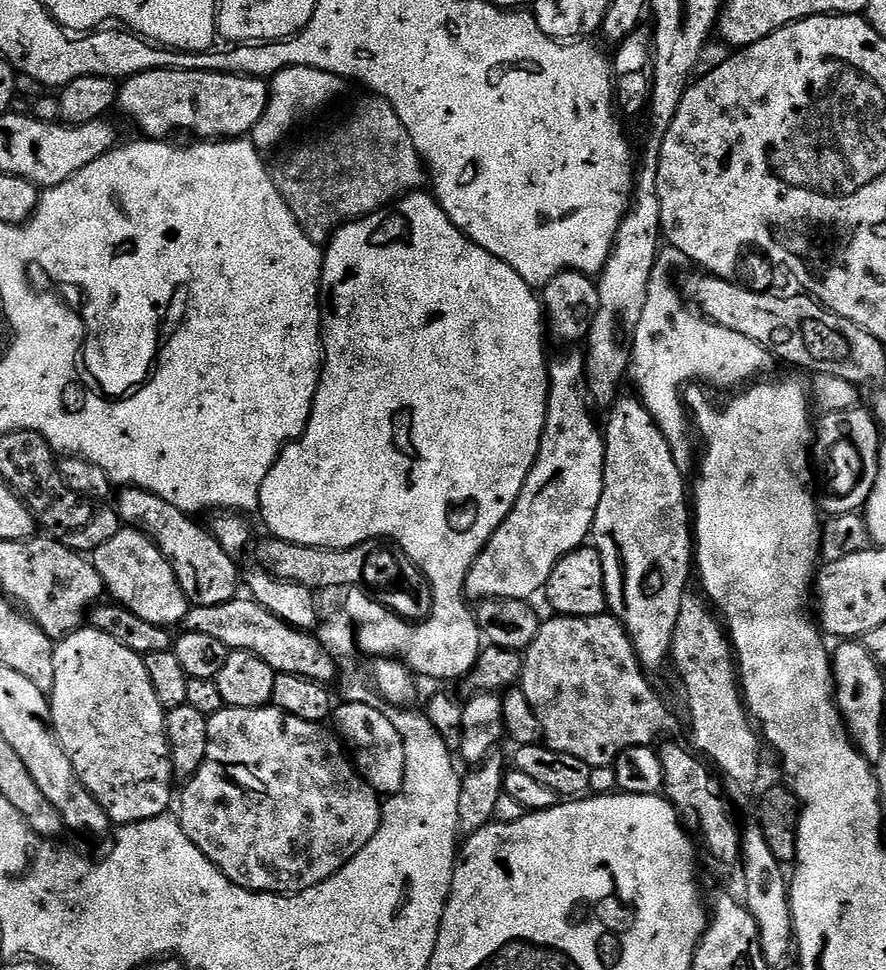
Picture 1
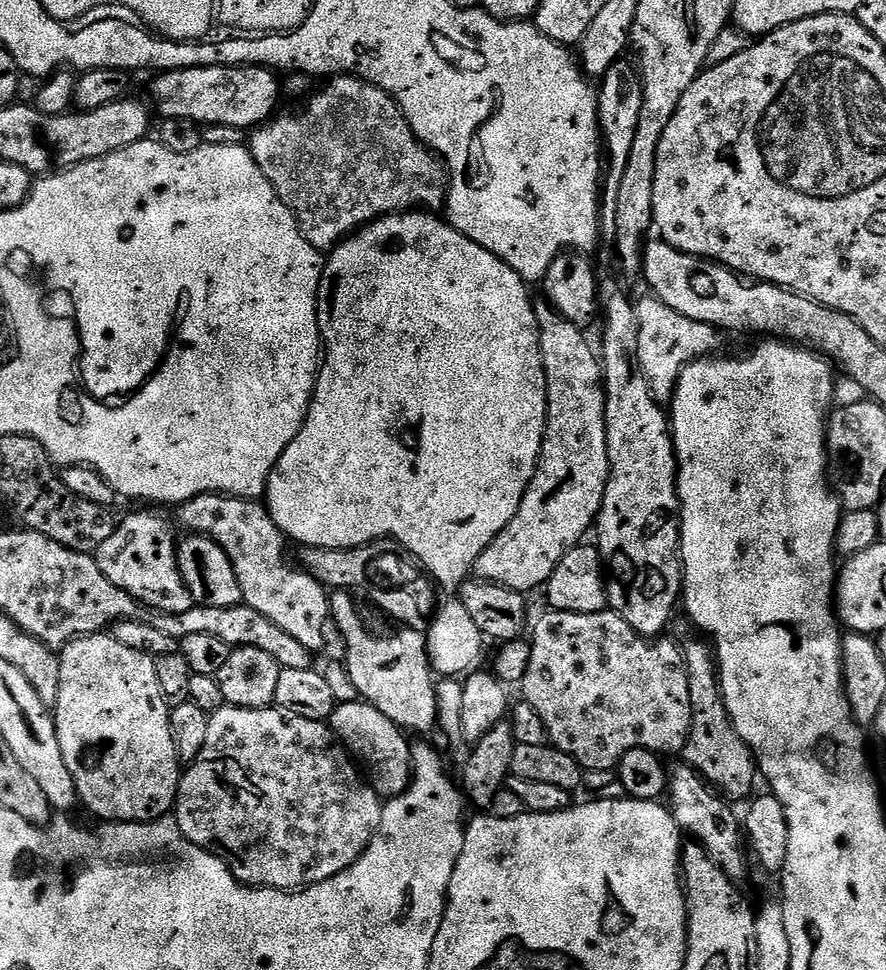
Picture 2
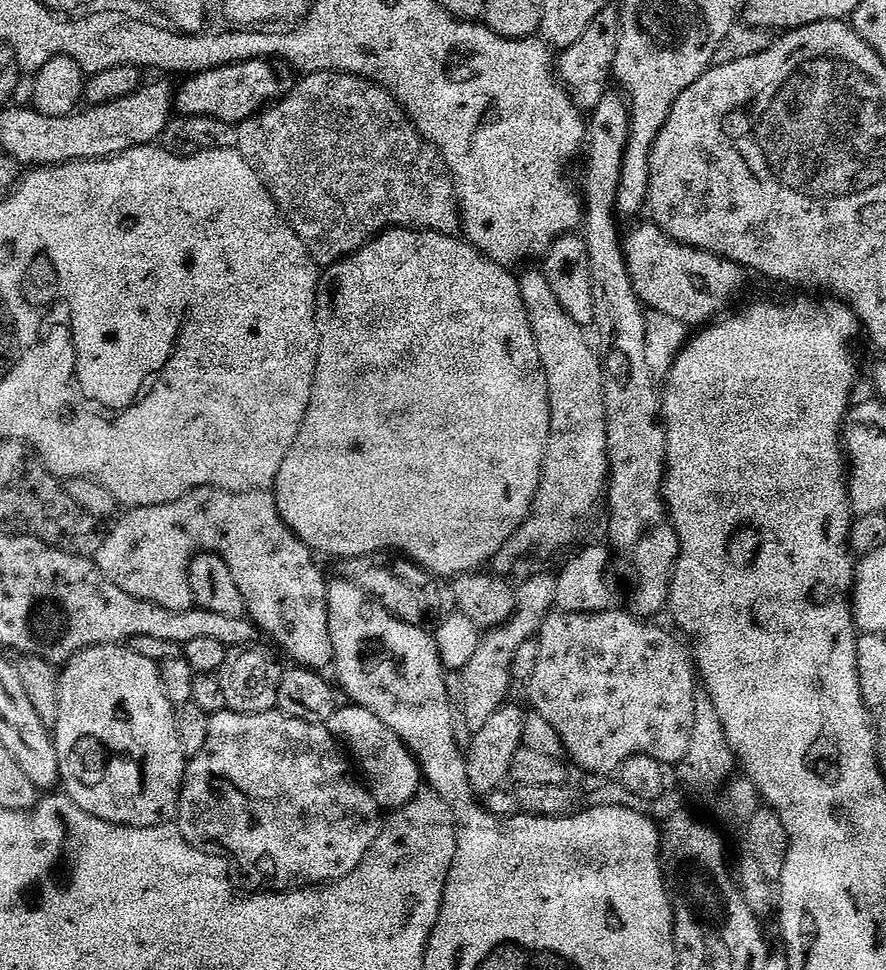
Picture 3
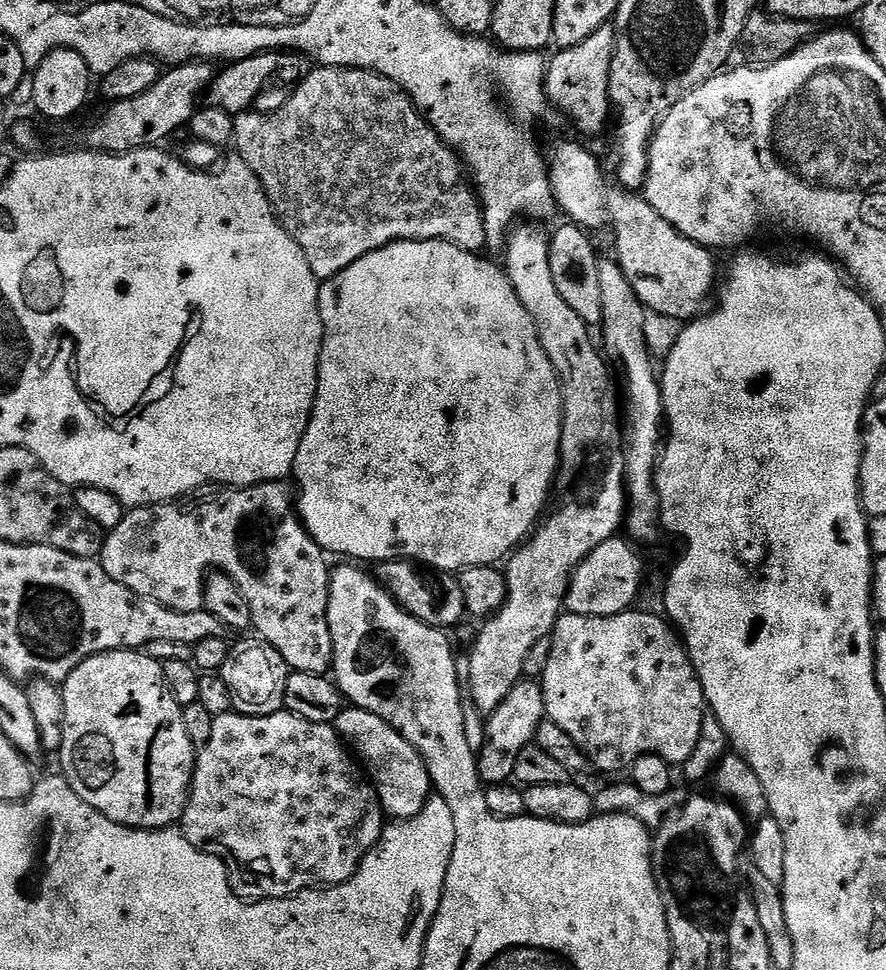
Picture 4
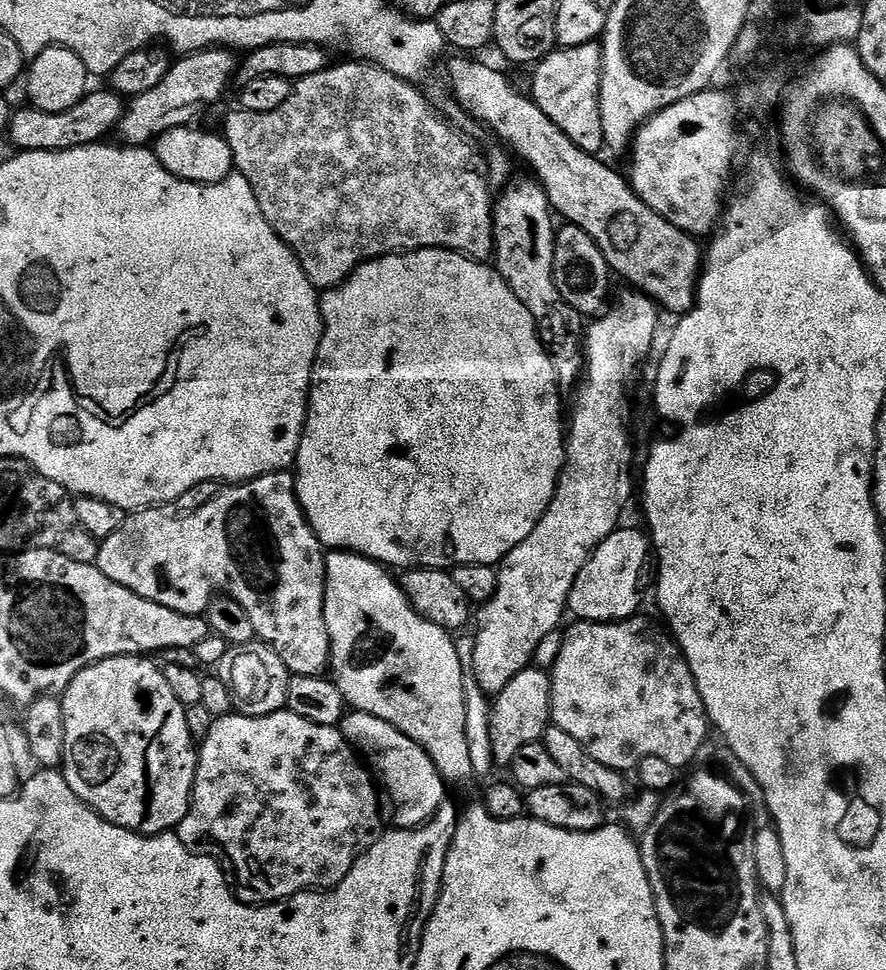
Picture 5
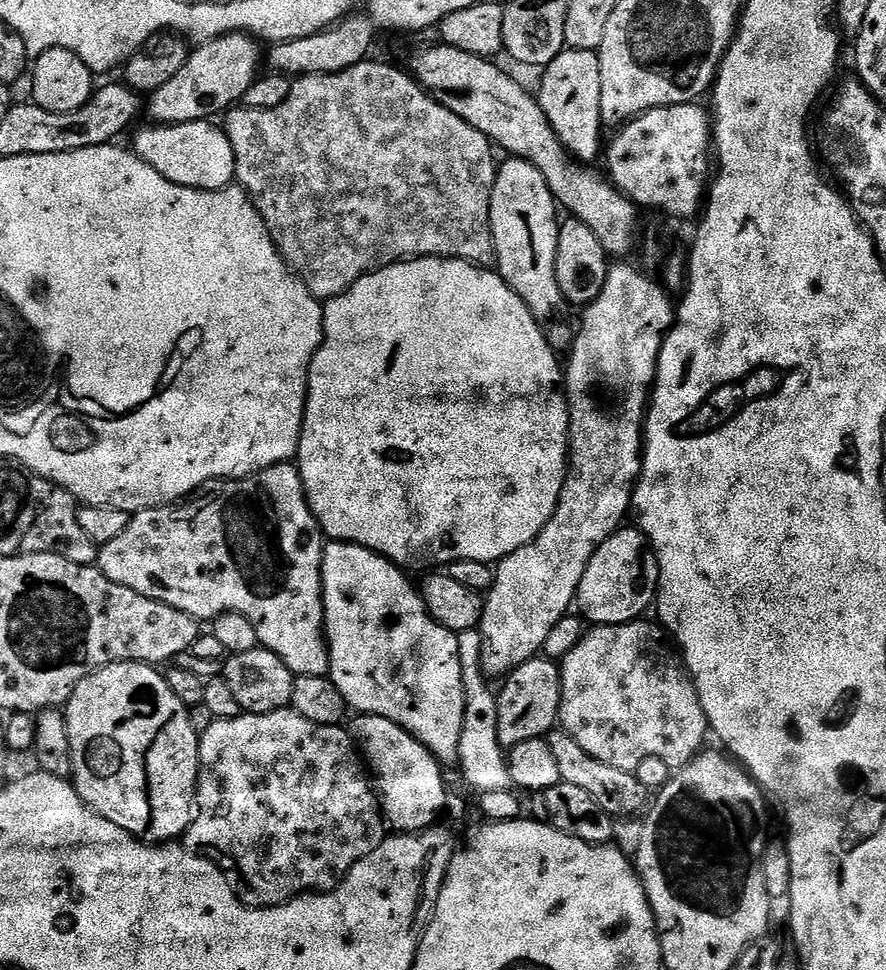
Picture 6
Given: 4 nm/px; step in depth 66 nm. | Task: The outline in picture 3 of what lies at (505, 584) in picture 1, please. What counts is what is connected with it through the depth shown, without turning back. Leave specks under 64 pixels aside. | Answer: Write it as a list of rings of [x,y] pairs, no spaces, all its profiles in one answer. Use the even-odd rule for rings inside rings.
[[[543,271],[528,272],[519,277],[522,298],[526,306],[526,314],[530,318],[530,326],[534,330],[534,338],[538,346],[538,354],[542,358],[542,366],[548,375],[550,390],[550,438],[544,459],[544,469],[540,475],[540,485],[532,503],[532,513],[525,518],[522,526],[502,546],[497,556],[492,557],[490,564],[497,573],[508,574],[519,560],[527,558],[531,552],[556,552],[564,548],[572,540],[576,532],[576,523],[583,516],[592,512],[596,503],[601,503],[610,479],[608,467],[608,419],[606,418],[606,398],[604,397],[604,362],[601,353],[588,341],[585,325],[574,322],[558,300],[554,286],[550,284]]]

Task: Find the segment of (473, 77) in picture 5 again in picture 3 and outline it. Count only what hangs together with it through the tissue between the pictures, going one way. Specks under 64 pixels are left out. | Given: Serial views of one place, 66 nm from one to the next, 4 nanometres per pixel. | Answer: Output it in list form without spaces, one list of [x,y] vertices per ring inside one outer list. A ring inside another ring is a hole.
[[[655,222],[647,223],[638,225],[624,236],[630,278],[645,309],[670,315],[687,326],[704,326],[719,317],[719,312],[730,307],[732,299],[743,290],[745,269],[732,260],[670,238]]]

